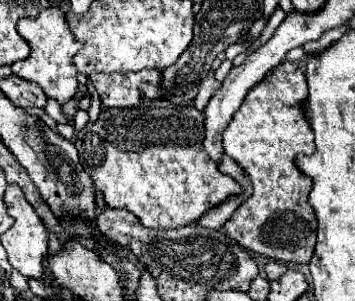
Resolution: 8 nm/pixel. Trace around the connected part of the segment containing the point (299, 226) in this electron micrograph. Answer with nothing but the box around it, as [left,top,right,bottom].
[222,60,316,264]

